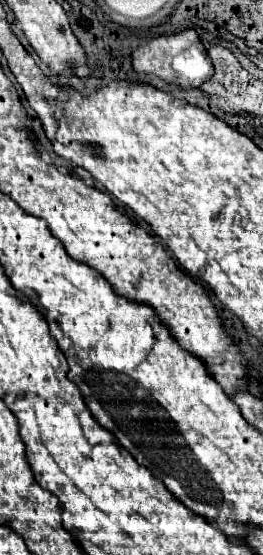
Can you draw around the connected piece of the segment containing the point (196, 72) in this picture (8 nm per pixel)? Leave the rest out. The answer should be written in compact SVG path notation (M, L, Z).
M187 28L183 32L171 34L171 36L159 36L149 40L147 44L139 46L131 54L131 64L135 72L139 74L155 74L161 80L169 84L177 84L181 88L199 88L203 82L207 82L213 76L213 64L209 72L209 56L203 48L197 32L193 28Z

